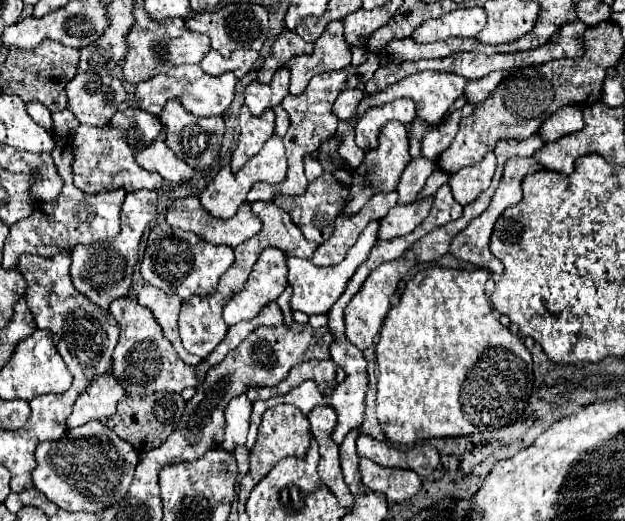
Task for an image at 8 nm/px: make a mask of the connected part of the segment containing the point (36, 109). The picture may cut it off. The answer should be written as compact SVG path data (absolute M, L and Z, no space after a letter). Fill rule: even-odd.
M29 103L29 105L27 105L27 113L31 115L31 119L33 119L37 125L45 127L47 131L51 131L51 111L49 111L47 107L43 107L41 103Z

